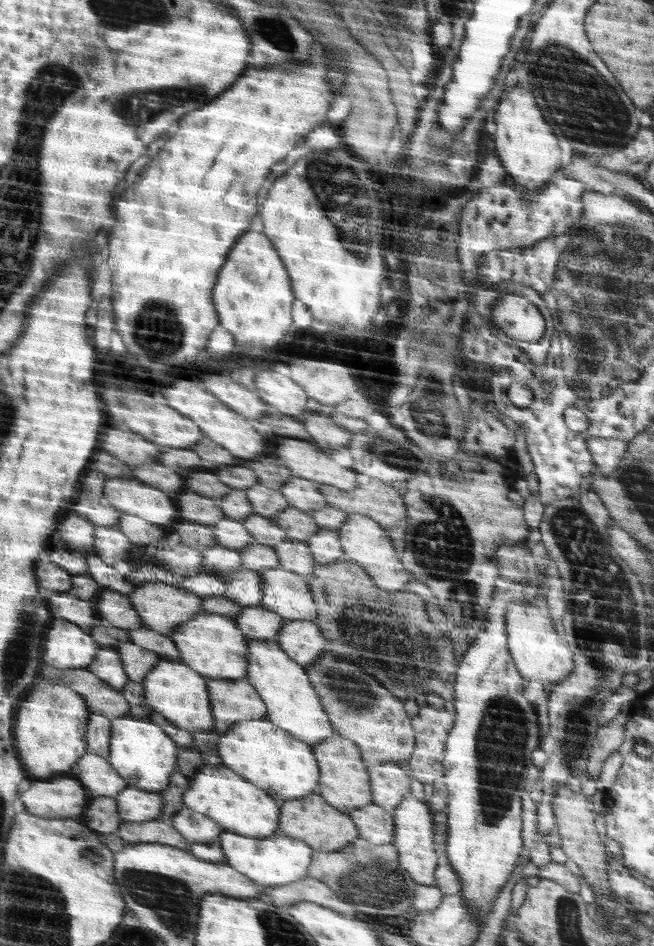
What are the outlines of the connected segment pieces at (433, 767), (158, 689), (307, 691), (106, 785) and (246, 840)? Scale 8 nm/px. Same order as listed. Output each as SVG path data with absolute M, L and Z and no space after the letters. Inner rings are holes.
M421 704L418 715L412 718L416 732L416 748L405 762L412 776L424 784L440 785L445 768L443 766L446 741L453 728L455 715L445 710ZM426 706L426 708L422 708Z
M164 659L148 676L144 685L148 693L148 702L155 712L163 714L180 728L198 731L217 731L216 715L212 705L209 677L191 668L182 661Z
M249 639L247 650L249 671L246 680L252 680L252 687L260 688L260 696L268 700L265 718L309 745L318 744L336 736L336 730L328 719L328 713L324 711L320 697L312 687L302 665L288 657L284 649L272 639Z
M88 752L68 775L80 779L94 797L116 798L130 787L128 780L120 775L110 760L98 753Z
M226 830L217 842L226 851L228 864L265 887L284 886L307 878L308 866L312 863L314 851L311 845L303 840L296 840L280 833L266 838L252 838Z

